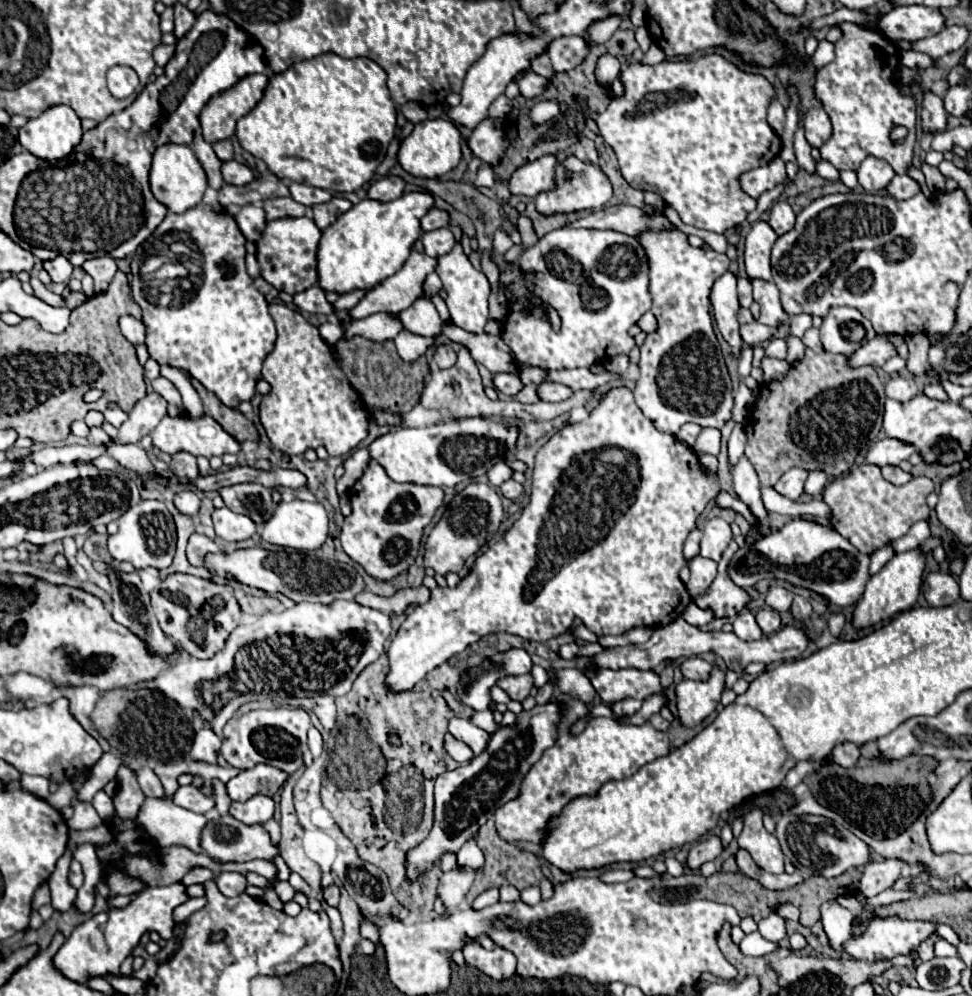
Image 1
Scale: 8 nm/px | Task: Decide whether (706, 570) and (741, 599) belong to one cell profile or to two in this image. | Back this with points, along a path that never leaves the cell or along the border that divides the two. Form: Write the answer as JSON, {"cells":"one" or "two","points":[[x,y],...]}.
{"cells":"two","points":[[692,597],[703,594],[703,592],[707,590],[709,586],[711,586],[711,582],[715,581],[715,578],[718,574],[718,563]]}

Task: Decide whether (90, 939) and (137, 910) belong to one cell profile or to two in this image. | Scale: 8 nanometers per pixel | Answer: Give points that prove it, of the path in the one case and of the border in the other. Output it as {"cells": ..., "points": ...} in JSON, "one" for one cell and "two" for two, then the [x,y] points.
{"cells":"one","points":[[107,958]]}

